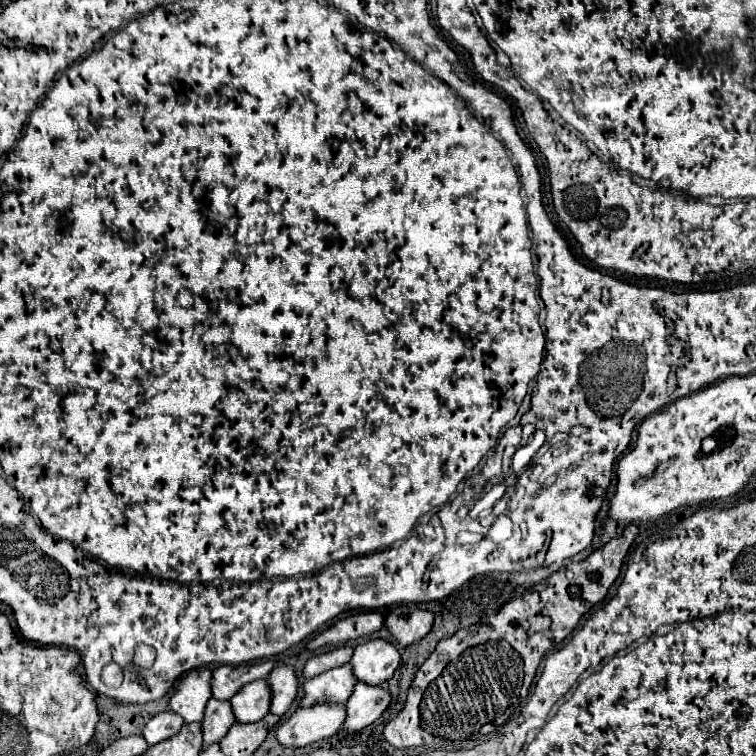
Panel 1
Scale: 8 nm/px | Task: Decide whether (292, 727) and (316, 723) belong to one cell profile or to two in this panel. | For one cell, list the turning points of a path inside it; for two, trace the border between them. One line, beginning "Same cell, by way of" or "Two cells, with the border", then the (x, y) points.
Same cell, by way of (302, 720)

